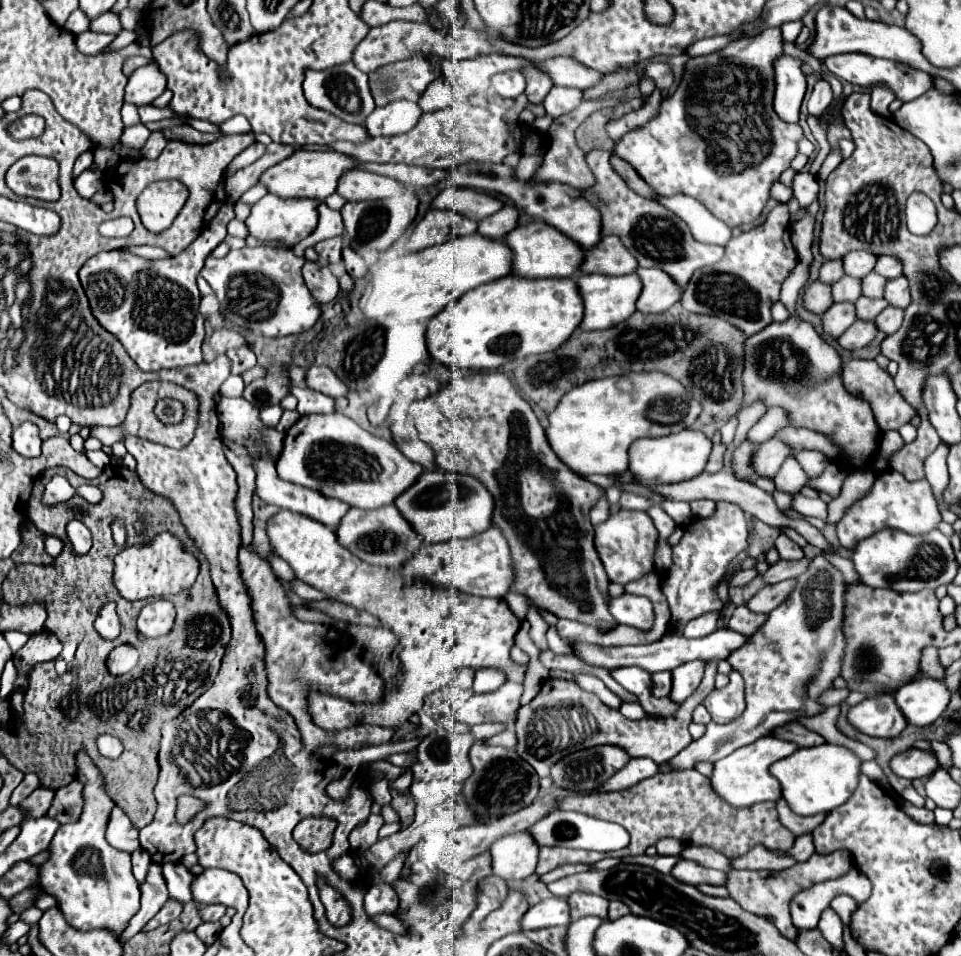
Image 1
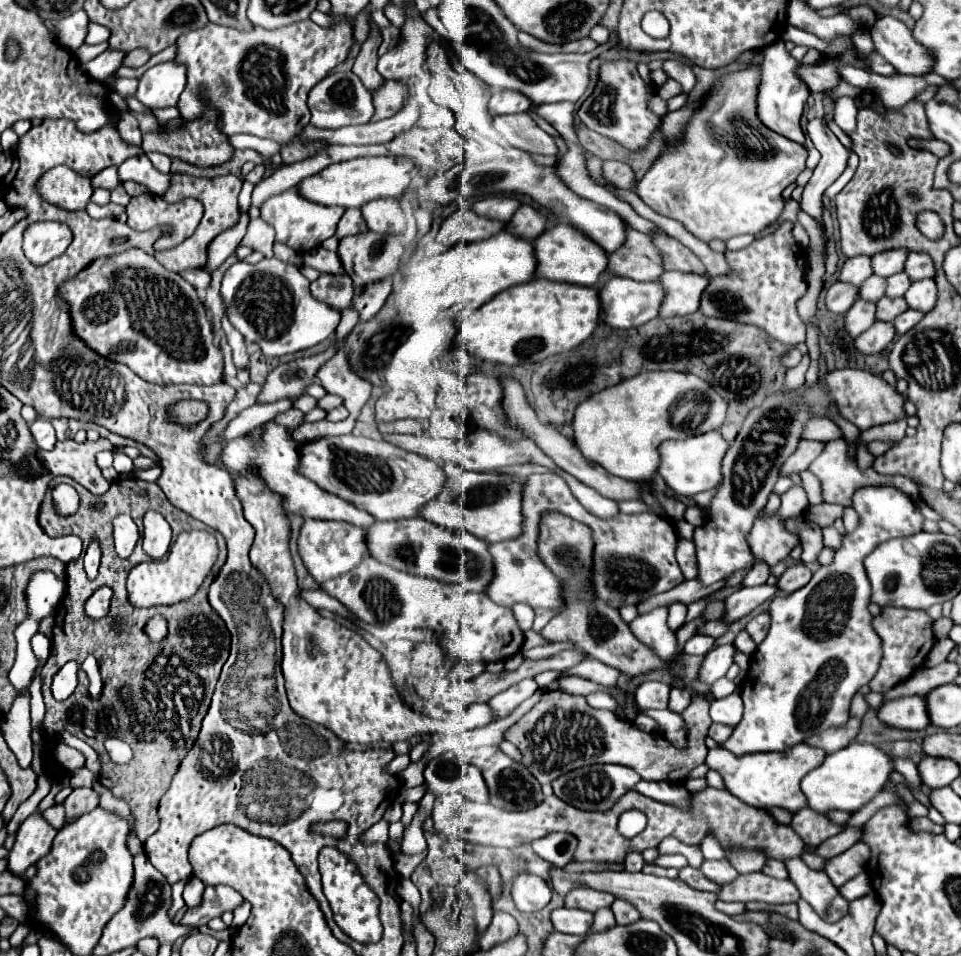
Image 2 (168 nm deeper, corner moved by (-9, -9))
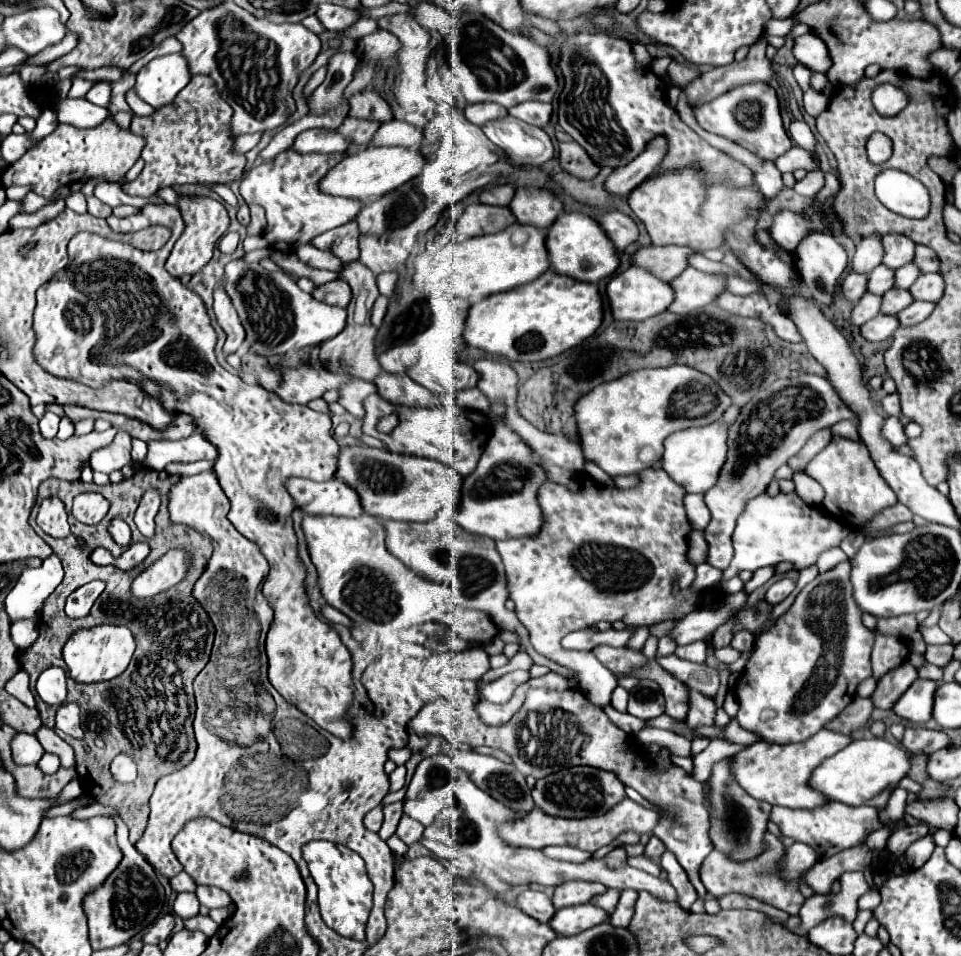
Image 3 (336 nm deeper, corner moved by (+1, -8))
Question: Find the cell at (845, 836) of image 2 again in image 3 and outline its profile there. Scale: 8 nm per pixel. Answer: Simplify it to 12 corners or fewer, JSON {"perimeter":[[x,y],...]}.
{"perimeter":[[893,791],[887,807],[879,813],[881,823],[903,817],[909,791]]}

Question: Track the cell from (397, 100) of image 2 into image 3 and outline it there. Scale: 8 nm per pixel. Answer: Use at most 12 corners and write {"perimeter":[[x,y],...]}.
{"perimeter":[[345,119],[337,131],[361,145],[379,129],[375,121]]}

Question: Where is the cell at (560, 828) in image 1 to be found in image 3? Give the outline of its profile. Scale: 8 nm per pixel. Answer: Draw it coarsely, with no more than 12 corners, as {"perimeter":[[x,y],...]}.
{"perimeter":[[545,847],[551,859],[583,863],[591,859],[589,851],[575,847]]}

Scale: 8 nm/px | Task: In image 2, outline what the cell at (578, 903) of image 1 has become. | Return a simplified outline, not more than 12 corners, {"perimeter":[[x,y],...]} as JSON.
{"perimeter":[[579,886],[565,896],[567,908],[595,914],[609,908],[613,896]]}

